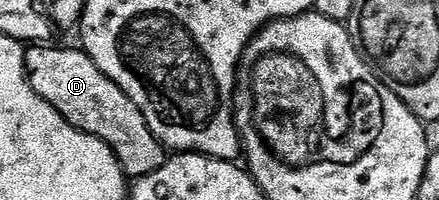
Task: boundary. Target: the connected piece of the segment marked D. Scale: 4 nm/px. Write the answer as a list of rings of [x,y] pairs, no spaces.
[[[31,46],[26,49],[27,78],[33,90],[53,110],[57,110],[77,130],[88,132],[105,142],[115,152],[119,165],[128,177],[138,178],[156,172],[163,165],[165,146],[149,130],[141,110],[101,69],[87,53],[75,48]]]

